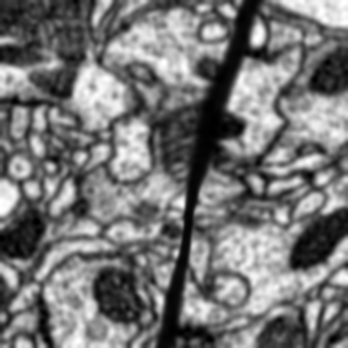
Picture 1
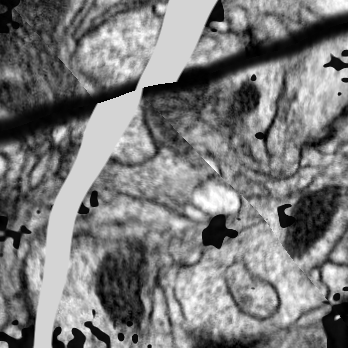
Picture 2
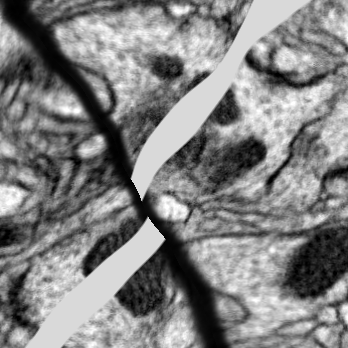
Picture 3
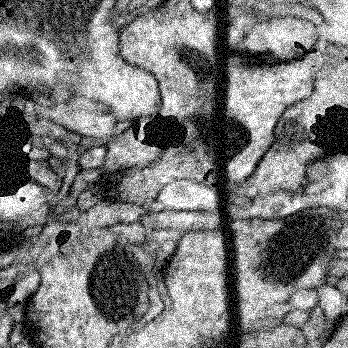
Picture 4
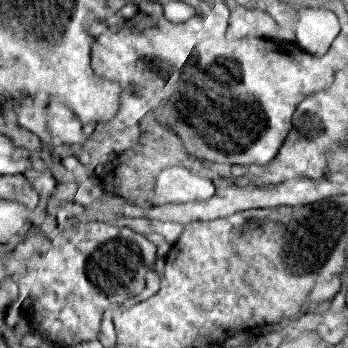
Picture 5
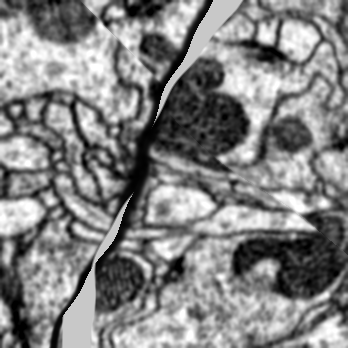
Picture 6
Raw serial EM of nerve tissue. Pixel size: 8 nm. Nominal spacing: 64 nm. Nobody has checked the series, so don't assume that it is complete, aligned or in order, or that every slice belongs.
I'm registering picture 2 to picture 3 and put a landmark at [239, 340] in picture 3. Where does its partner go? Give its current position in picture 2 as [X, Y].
[275, 330]

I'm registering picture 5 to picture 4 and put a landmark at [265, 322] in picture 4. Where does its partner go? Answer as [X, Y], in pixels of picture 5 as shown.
[294, 310]

